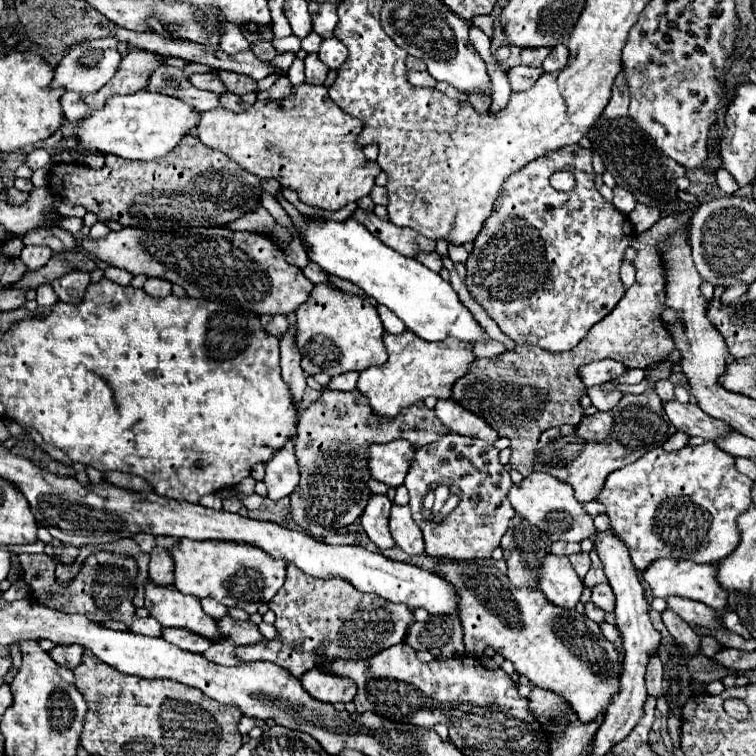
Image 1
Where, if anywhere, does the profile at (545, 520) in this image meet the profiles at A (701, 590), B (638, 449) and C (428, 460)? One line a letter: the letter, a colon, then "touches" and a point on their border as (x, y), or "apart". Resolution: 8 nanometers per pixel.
A: apart
B: touches (563, 481)
C: touches (509, 501)

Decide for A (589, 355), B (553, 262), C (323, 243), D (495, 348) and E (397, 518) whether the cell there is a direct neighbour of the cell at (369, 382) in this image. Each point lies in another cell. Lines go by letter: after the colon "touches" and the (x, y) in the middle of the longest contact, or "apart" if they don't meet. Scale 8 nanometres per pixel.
A: touches (460, 377)
B: apart
C: touches (437, 340)
D: touches (472, 351)
E: apart

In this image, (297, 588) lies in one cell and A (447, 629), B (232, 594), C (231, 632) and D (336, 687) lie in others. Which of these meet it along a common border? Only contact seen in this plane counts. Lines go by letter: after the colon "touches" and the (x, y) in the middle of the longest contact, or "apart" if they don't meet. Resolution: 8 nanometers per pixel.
A: touches (407, 630)
B: touches (281, 586)
C: touches (251, 644)
D: touches (306, 671)

